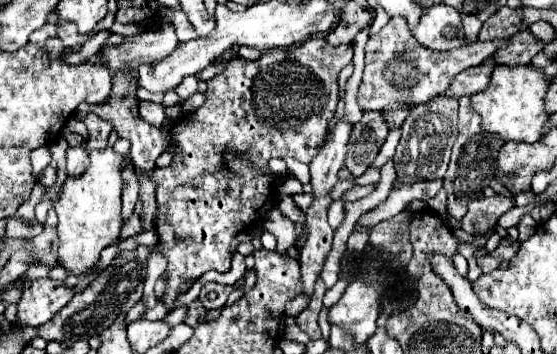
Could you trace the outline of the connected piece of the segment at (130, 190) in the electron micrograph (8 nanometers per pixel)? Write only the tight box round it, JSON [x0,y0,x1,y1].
[123,156,139,218]

